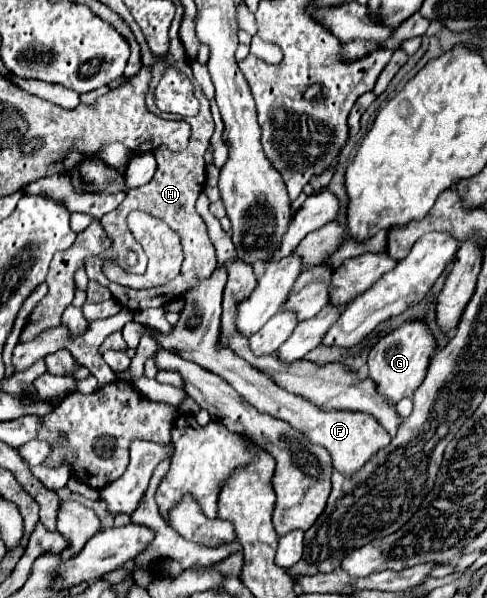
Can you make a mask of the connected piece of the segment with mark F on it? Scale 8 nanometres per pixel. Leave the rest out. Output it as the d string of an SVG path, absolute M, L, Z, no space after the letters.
M215 269L207 281L201 281L197 287L189 289L185 293L185 307L181 311L177 325L173 327L173 333L159 335L157 339L159 345L163 349L177 351L185 359L195 361L197 365L223 377L255 409L287 421L293 429L299 429L305 437L309 437L311 443L325 447L331 455L333 467L341 475L345 477L355 475L379 449L383 449L391 441L389 433L375 421L375 417L365 413L321 411L311 401L277 387L267 375L259 373L259 369L255 369L245 359L241 359L231 349L227 349L221 343L221 295L223 295L225 281L227 281L227 271Z

